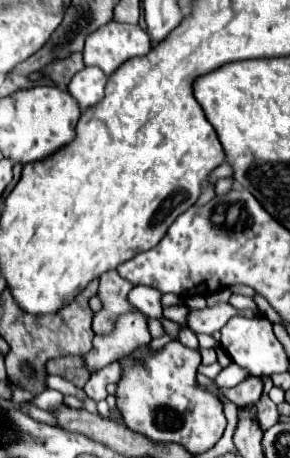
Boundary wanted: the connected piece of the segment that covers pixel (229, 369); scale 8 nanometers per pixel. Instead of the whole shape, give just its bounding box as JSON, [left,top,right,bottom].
[213,363,249,387]

